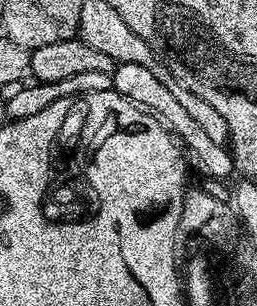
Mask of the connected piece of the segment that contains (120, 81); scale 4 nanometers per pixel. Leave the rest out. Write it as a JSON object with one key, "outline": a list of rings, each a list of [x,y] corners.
{"outline":[[[127,62],[126,64],[118,64],[114,67],[111,73],[112,80],[112,91],[117,92],[123,98],[127,98],[132,104],[138,104],[146,112],[160,117],[165,127],[179,137],[180,143],[187,148],[189,146],[190,149],[188,148],[188,151],[190,153],[193,151],[197,155],[197,160],[201,163],[203,171],[210,172],[213,176],[234,175],[235,165],[230,149],[226,145],[215,142],[210,138],[192,120],[191,114],[187,114],[185,107],[171,95],[171,90],[167,90],[167,86],[163,86],[163,82],[159,82],[159,78],[155,78],[155,74],[150,74],[144,66],[135,66],[135,62]]]}

